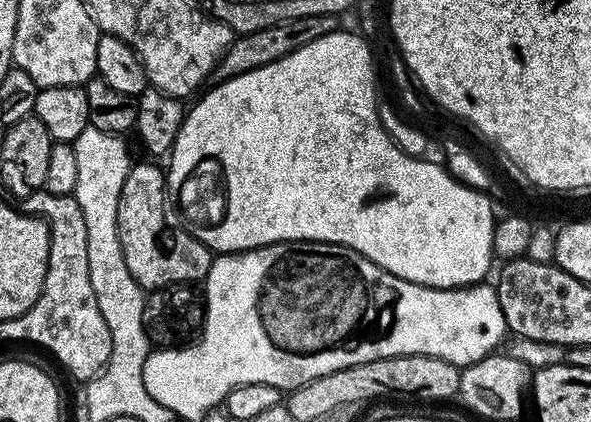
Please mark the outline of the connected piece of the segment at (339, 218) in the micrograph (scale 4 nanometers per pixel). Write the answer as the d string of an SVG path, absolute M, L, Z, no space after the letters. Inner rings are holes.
M333 36L325 37L322 41L317 41L314 45L309 45L308 49L299 47L295 51L291 51L291 55L287 55L283 59L279 59L275 63L267 63L267 67L259 67L255 71L247 71L243 75L235 75L231 79L214 84L213 90L210 93L202 92L200 94L201 102L198 103L194 109L190 108L185 115L185 122L181 124L179 135L173 144L173 152L168 154L167 162L167 193L170 198L173 197L197 197L202 193L205 197L221 197L217 201L217 209L208 209L205 205L185 205L181 209L182 226L187 227L188 232L197 237L209 249L212 249L214 254L220 255L222 253L241 253L245 249L257 249L260 245L277 245L280 241L326 241L332 245L342 245L348 249L353 249L359 255L363 255L367 259L371 259L371 263L375 263L379 267L383 267L391 275L395 275L399 279L407 279L416 285L426 285L432 289L463 289L466 285L479 285L486 280L485 277L489 273L489 268L495 262L495 254L493 251L493 226L495 224L495 216L493 217L493 210L495 209L494 202L486 203L475 193L465 192L460 186L454 185L445 177L441 170L433 168L431 165L417 164L411 155L405 154L403 150L396 145L396 143L389 137L387 131L384 130L383 123L380 121L380 113L377 110L377 104L373 97L373 80L374 72L370 72L369 56L366 52L365 46L361 41L354 40L353 37L348 36Z

